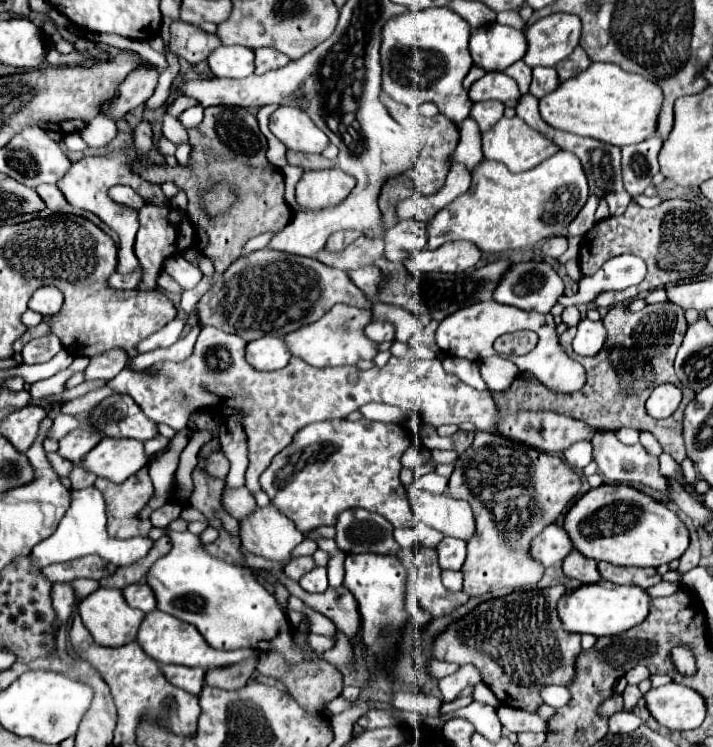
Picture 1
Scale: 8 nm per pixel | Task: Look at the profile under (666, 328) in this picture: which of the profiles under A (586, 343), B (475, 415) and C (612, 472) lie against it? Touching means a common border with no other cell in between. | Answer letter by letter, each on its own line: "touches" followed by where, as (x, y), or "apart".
A: touches (602, 344)
B: touches (540, 411)
C: touches (604, 431)

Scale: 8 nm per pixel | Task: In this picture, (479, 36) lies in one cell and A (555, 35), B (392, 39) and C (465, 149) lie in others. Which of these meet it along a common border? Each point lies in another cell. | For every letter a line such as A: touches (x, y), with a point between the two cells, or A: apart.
A: touches (526, 43)
B: touches (469, 49)
C: apart

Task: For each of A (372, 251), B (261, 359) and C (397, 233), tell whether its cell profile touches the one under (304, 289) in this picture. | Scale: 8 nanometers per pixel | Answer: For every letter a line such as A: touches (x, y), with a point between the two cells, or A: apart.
A: touches (330, 265)
B: touches (264, 336)
C: apart

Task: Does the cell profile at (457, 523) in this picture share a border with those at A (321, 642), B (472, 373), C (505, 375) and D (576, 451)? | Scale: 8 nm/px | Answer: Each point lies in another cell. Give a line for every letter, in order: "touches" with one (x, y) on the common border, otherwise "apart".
A: apart
B: apart
C: apart
D: apart

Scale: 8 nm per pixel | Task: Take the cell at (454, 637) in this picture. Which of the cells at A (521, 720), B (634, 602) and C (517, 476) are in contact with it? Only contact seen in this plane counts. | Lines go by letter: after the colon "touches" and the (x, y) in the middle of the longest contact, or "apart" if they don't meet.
A: touches (518, 709)
B: touches (561, 621)
C: touches (523, 590)

